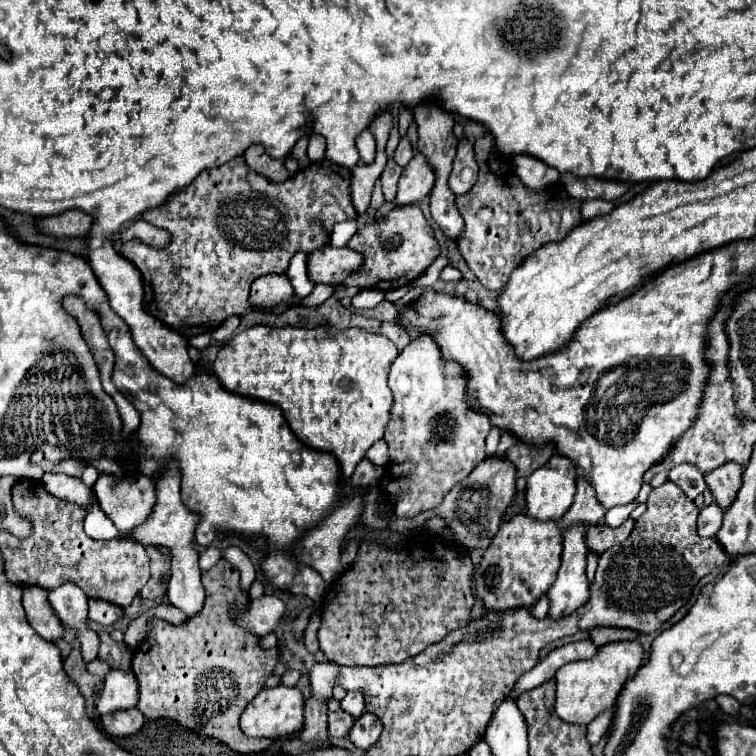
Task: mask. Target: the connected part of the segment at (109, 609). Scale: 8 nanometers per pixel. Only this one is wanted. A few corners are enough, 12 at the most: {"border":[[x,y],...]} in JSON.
{"border":[[90,601],[90,621],[112,627],[124,617],[122,607]]}

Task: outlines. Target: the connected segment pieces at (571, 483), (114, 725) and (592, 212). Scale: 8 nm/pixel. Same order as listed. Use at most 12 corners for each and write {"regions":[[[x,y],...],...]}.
{"regions":[[[554,455],[526,483],[526,513],[558,521],[576,493],[576,467]],[[134,709],[100,717],[110,737],[134,735],[144,715]],[[592,199],[582,203],[582,217],[594,219],[614,209],[612,201]]]}

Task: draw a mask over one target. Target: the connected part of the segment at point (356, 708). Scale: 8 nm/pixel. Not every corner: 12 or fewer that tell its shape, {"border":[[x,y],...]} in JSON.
{"border":[[348,691],[340,707],[358,719],[364,713],[360,691]]}

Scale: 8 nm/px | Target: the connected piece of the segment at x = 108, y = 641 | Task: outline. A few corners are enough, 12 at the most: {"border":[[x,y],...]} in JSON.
{"border":[[106,631],[98,659],[112,669],[132,671],[132,649],[116,643]]}

